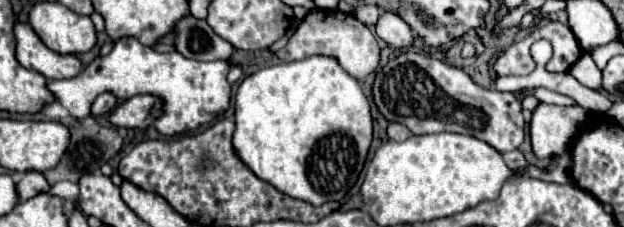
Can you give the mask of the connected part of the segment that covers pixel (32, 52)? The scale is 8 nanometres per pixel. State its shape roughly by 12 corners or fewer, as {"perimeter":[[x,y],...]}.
{"perimeter":[[16,22],[16,60],[44,78],[72,78],[76,56],[52,52]]}

